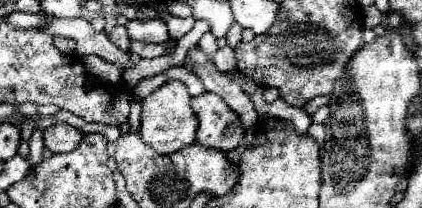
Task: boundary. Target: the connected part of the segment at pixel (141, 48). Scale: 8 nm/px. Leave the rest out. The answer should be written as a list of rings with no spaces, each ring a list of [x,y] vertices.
[[[131,42],[129,48],[133,54],[141,56],[141,58],[157,58],[167,54],[167,44],[145,44],[145,42]]]

